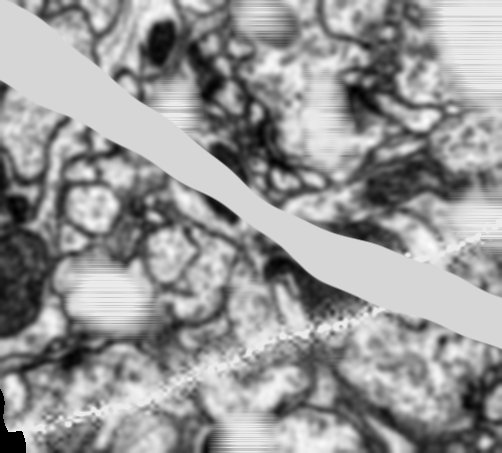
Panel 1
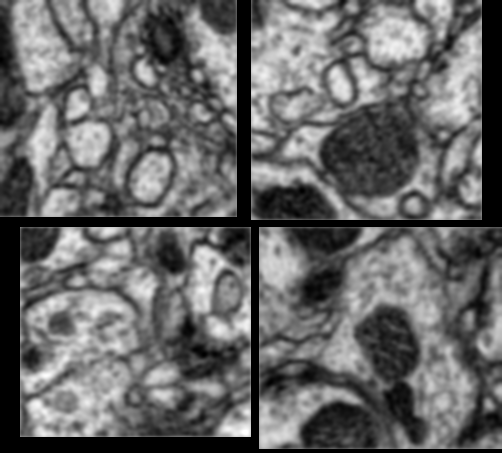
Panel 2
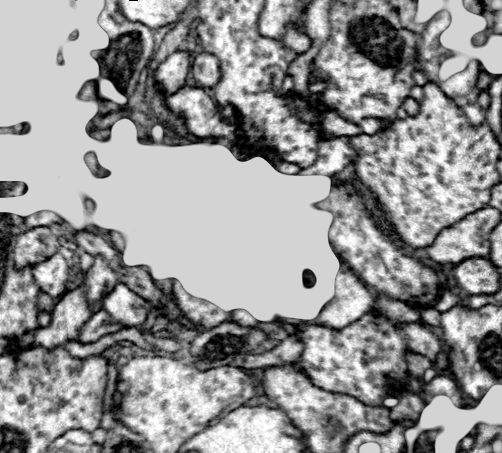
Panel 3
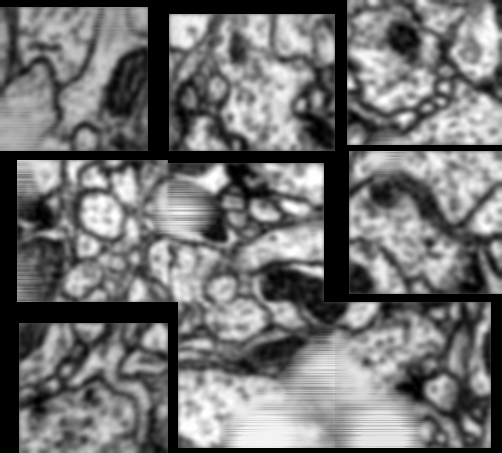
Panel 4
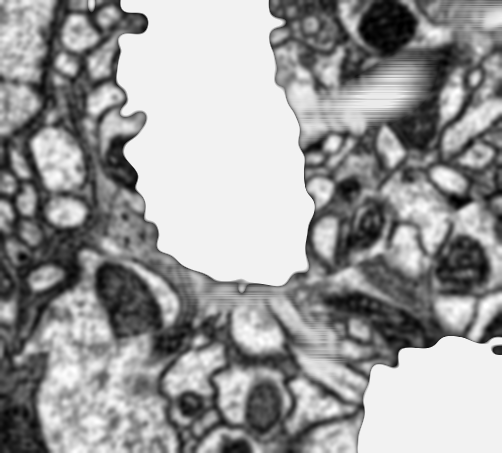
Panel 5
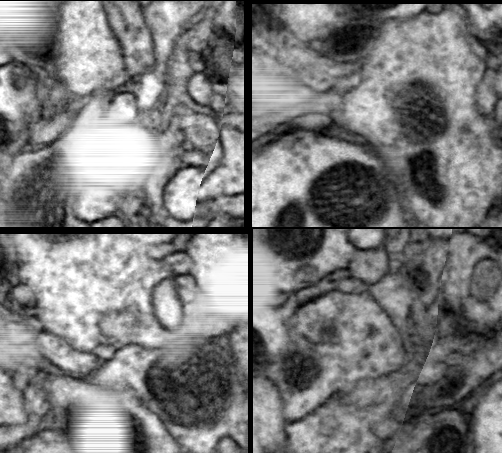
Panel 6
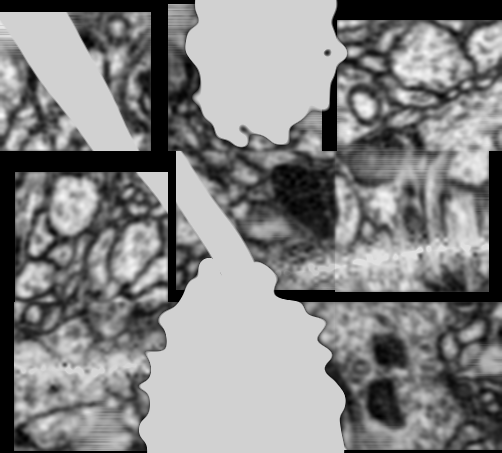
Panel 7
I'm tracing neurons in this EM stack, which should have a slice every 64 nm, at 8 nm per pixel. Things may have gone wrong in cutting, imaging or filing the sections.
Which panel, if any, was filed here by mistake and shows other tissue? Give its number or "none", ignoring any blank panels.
5

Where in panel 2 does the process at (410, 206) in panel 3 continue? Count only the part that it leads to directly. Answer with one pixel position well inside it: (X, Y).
(454, 87)

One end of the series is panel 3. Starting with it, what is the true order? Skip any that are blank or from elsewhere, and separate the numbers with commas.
3, 4, 1, 7, 6, 2

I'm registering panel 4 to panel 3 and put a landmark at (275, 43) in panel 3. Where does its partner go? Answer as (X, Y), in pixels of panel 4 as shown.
(284, 60)

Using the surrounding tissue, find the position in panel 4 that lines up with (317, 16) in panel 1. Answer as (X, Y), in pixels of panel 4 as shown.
(272, 45)

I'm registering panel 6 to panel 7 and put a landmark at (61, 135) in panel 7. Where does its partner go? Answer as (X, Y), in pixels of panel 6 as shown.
(145, 95)

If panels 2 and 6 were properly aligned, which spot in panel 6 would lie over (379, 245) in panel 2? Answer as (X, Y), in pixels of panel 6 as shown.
(421, 17)

